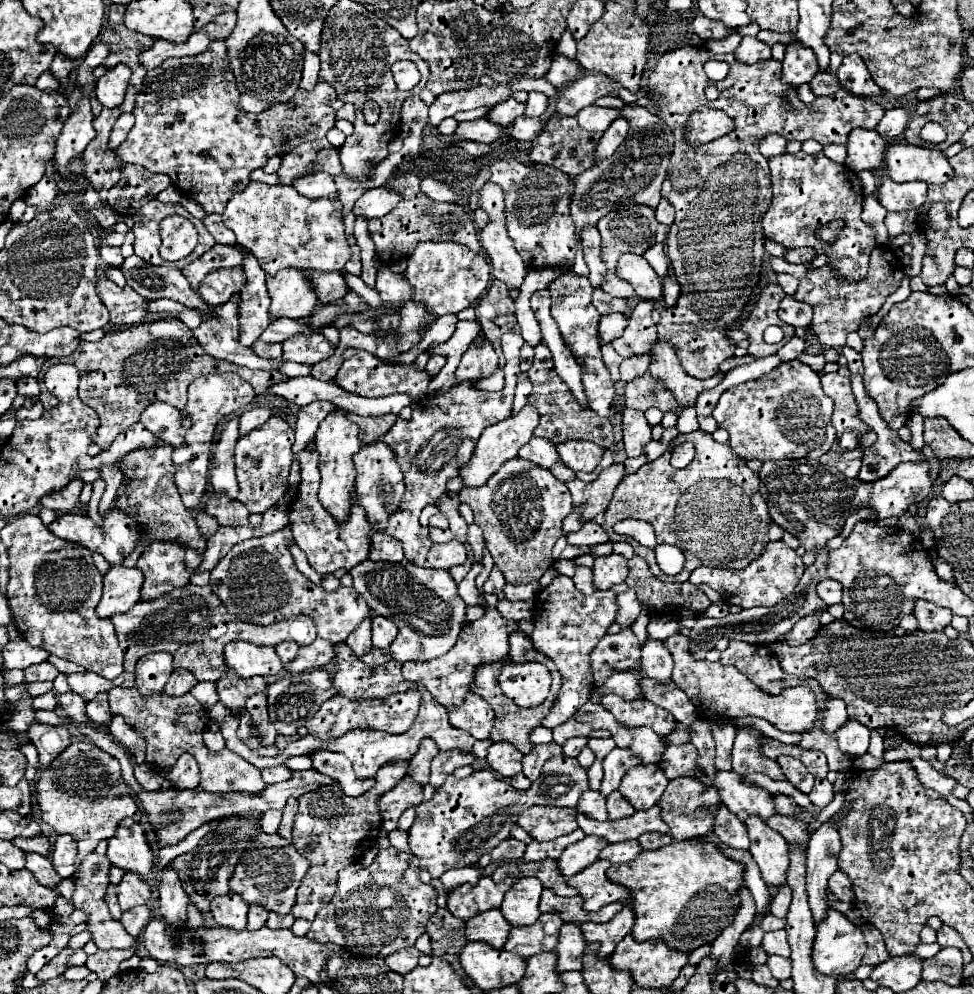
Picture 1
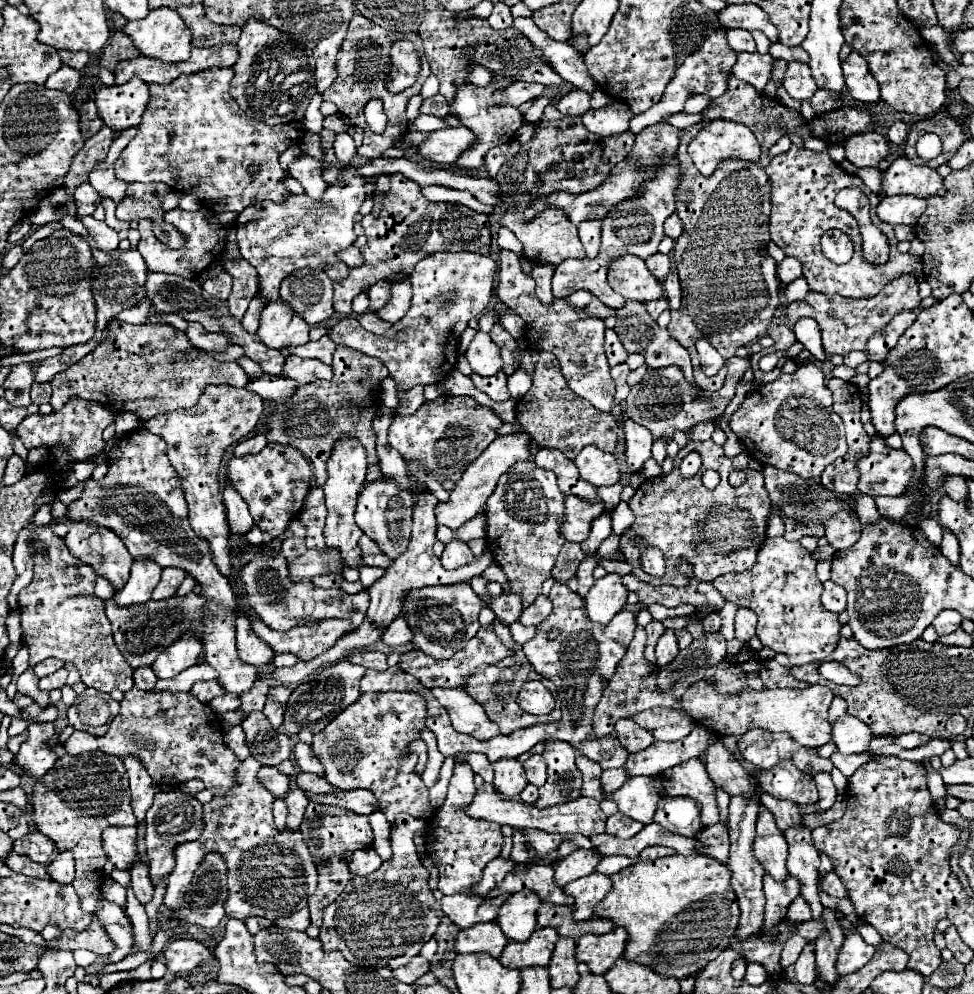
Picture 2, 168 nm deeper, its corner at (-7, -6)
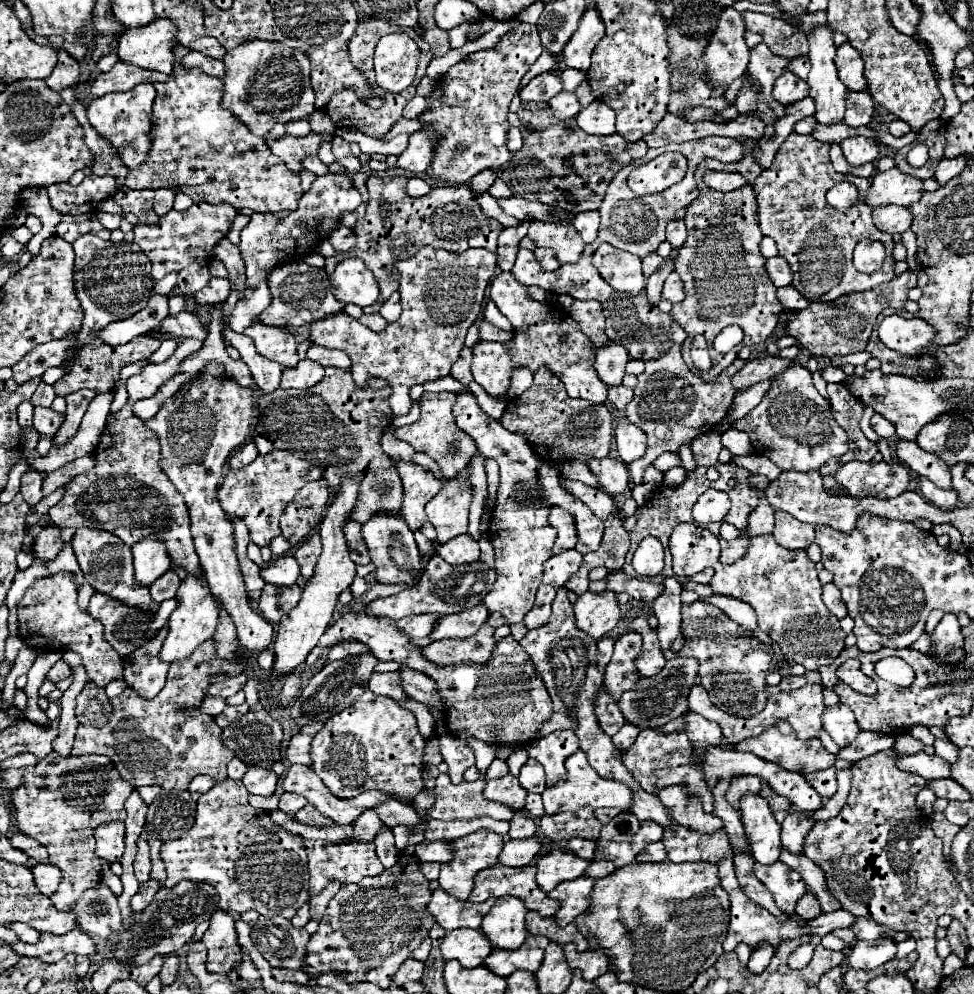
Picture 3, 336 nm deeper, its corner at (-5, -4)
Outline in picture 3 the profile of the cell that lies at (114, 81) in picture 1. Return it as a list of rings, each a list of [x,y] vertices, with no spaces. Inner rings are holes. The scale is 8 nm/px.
[[[139,84],[123,94],[105,94],[103,98],[97,98],[87,106],[89,124],[115,148],[117,156],[129,170],[139,168],[151,150],[153,100],[155,100],[153,84]],[[137,140],[139,140],[139,146],[125,146],[125,144],[137,142]]]

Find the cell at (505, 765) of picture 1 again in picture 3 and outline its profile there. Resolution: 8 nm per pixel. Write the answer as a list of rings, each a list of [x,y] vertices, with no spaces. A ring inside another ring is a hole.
[[[507,774],[505,778],[497,778],[497,780],[487,780],[485,788],[483,788],[483,796],[491,802],[499,802],[509,806],[511,810],[523,810],[525,808],[525,796],[527,790],[523,790],[517,782],[515,776]]]

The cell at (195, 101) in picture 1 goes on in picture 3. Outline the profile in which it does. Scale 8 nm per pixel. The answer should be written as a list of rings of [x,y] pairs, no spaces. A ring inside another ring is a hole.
[[[175,62],[175,70],[171,72],[169,80],[163,84],[153,84],[157,90],[157,98],[153,104],[153,146],[147,162],[139,170],[131,170],[125,186],[135,190],[159,190],[169,188],[175,192],[183,192],[191,196],[193,202],[209,202],[219,204],[227,202],[233,208],[251,210],[251,212],[269,212],[277,218],[285,218],[297,208],[299,196],[303,196],[301,178],[297,172],[287,170],[281,158],[275,158],[263,138],[247,132],[241,122],[235,122],[227,110],[219,106],[219,98],[223,94],[223,82],[219,78],[211,78],[203,74],[199,68],[183,68],[181,62]]]

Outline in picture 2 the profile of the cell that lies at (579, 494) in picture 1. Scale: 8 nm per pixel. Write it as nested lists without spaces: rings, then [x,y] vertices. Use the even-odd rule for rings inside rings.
[[[567,496],[563,536],[571,542],[583,542],[591,532],[591,522],[603,512],[605,512],[605,502],[589,502],[579,496]]]

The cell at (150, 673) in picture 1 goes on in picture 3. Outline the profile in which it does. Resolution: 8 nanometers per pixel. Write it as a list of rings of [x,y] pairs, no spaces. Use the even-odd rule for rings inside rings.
[[[187,574],[187,578],[179,586],[175,598],[177,598],[177,608],[169,616],[169,636],[165,638],[163,650],[159,654],[163,658],[163,662],[169,662],[169,664],[175,660],[187,658],[187,654],[191,654],[201,642],[211,638],[217,628],[217,622],[219,622],[219,606],[215,604],[215,598],[211,596],[207,580],[203,576],[195,578],[193,574]]]

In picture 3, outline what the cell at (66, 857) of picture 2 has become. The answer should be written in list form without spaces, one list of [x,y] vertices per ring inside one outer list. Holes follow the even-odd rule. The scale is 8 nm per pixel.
[[[35,864],[31,868],[31,872],[33,872],[35,886],[45,896],[51,896],[57,890],[57,886],[61,882],[61,876],[63,876],[61,870],[57,866],[51,866],[51,864]]]

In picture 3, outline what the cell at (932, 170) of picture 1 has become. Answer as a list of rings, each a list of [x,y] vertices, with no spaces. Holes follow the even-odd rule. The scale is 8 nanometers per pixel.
[[[897,166],[887,172],[877,172],[871,180],[871,188],[865,194],[865,204],[879,206],[911,206],[923,196],[923,182],[899,172]]]

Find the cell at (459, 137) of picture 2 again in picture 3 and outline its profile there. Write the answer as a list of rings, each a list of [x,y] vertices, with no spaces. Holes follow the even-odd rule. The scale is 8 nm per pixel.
[[[413,132],[409,136],[407,150],[399,154],[395,166],[413,174],[423,174],[431,164],[431,150],[435,150],[435,136],[427,132]]]

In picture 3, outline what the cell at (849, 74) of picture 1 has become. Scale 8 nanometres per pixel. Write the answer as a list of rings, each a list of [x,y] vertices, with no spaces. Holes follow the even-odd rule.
[[[849,42],[841,44],[837,48],[835,56],[835,66],[839,72],[839,80],[853,92],[863,92],[867,88],[867,82],[863,78],[863,60],[859,52],[849,46]]]

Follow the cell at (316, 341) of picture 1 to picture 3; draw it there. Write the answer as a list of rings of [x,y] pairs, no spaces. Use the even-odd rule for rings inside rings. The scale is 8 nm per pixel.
[[[301,360],[295,370],[283,370],[281,378],[281,388],[297,388],[297,390],[307,390],[315,386],[323,378],[323,366],[313,360]]]

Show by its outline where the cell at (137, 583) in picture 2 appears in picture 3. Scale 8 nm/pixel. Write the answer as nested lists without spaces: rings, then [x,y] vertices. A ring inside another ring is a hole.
[[[145,538],[133,546],[133,564],[135,564],[135,578],[143,586],[151,586],[159,576],[163,576],[169,566],[171,558],[163,540]]]

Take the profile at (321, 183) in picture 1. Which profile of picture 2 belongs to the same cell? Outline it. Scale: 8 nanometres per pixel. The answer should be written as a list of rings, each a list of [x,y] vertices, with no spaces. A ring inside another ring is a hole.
[[[301,156],[295,164],[289,166],[289,174],[305,188],[305,194],[309,198],[321,198],[325,194],[327,182],[323,180],[321,164],[319,160],[313,160],[311,156]]]

